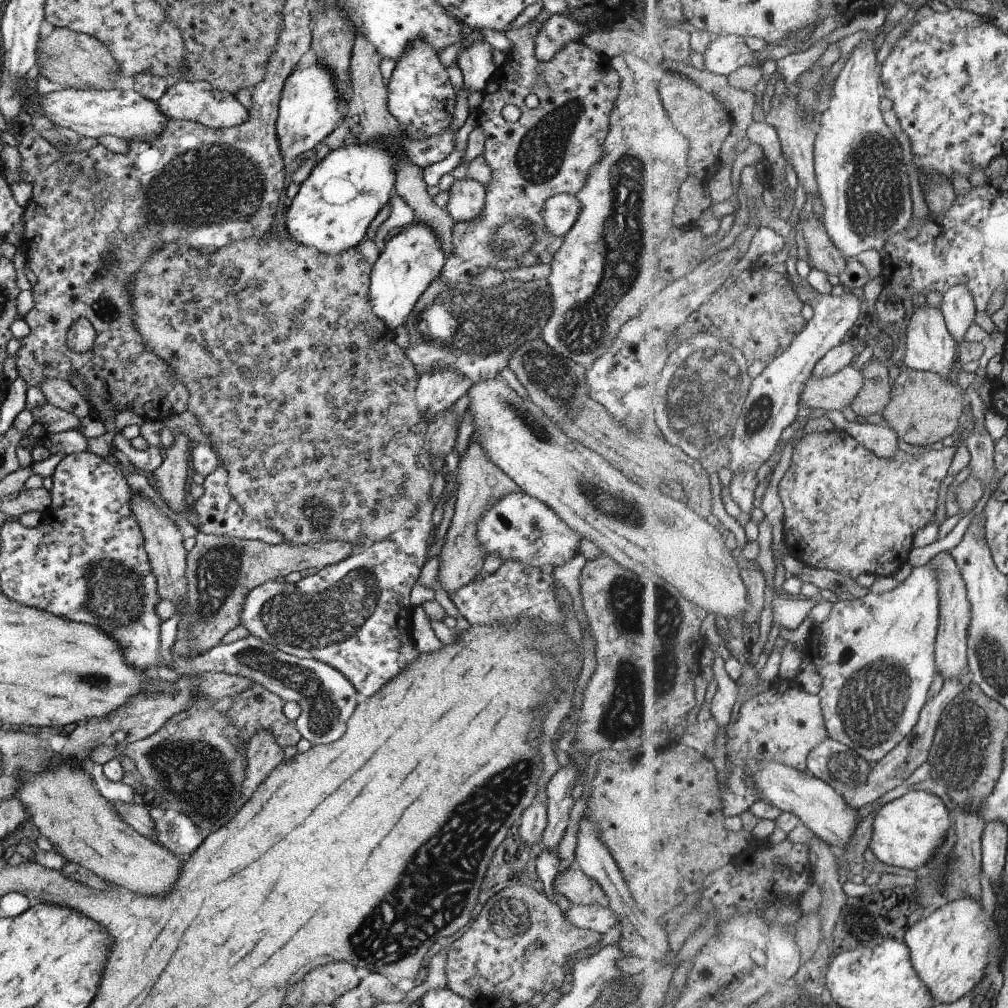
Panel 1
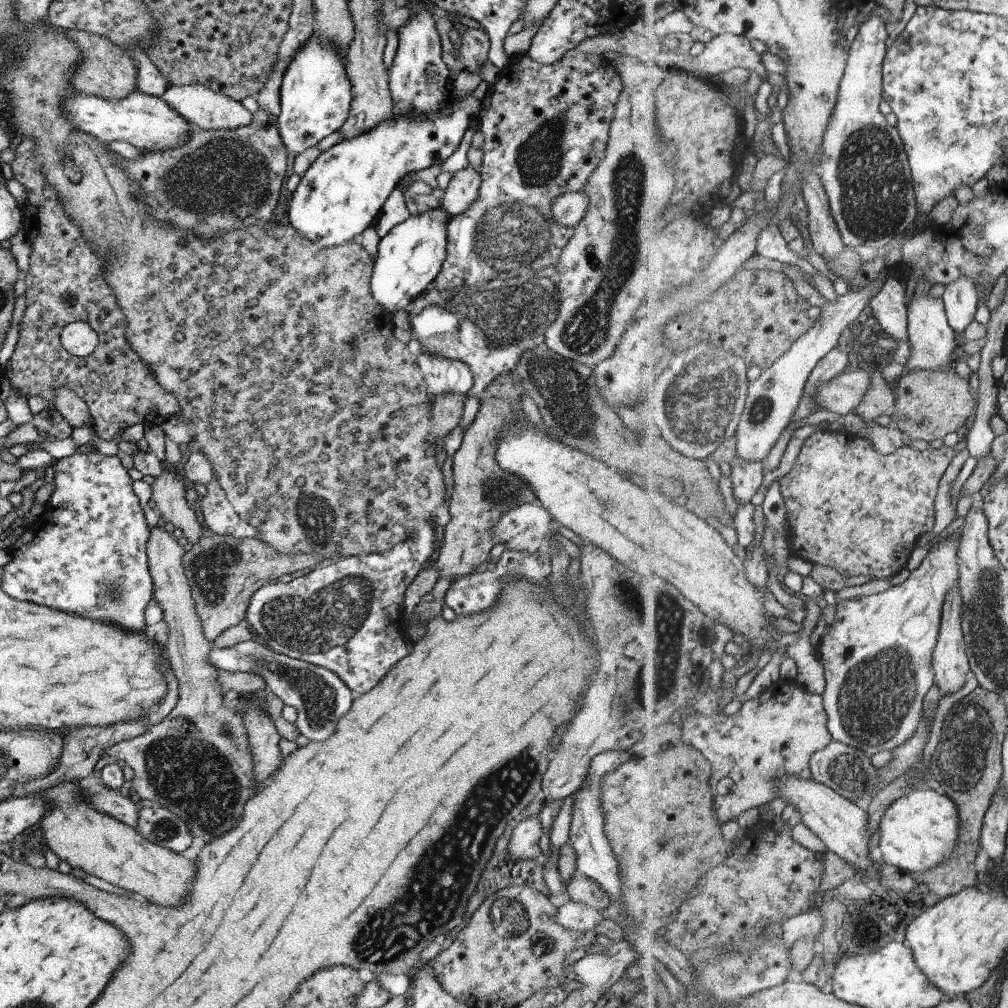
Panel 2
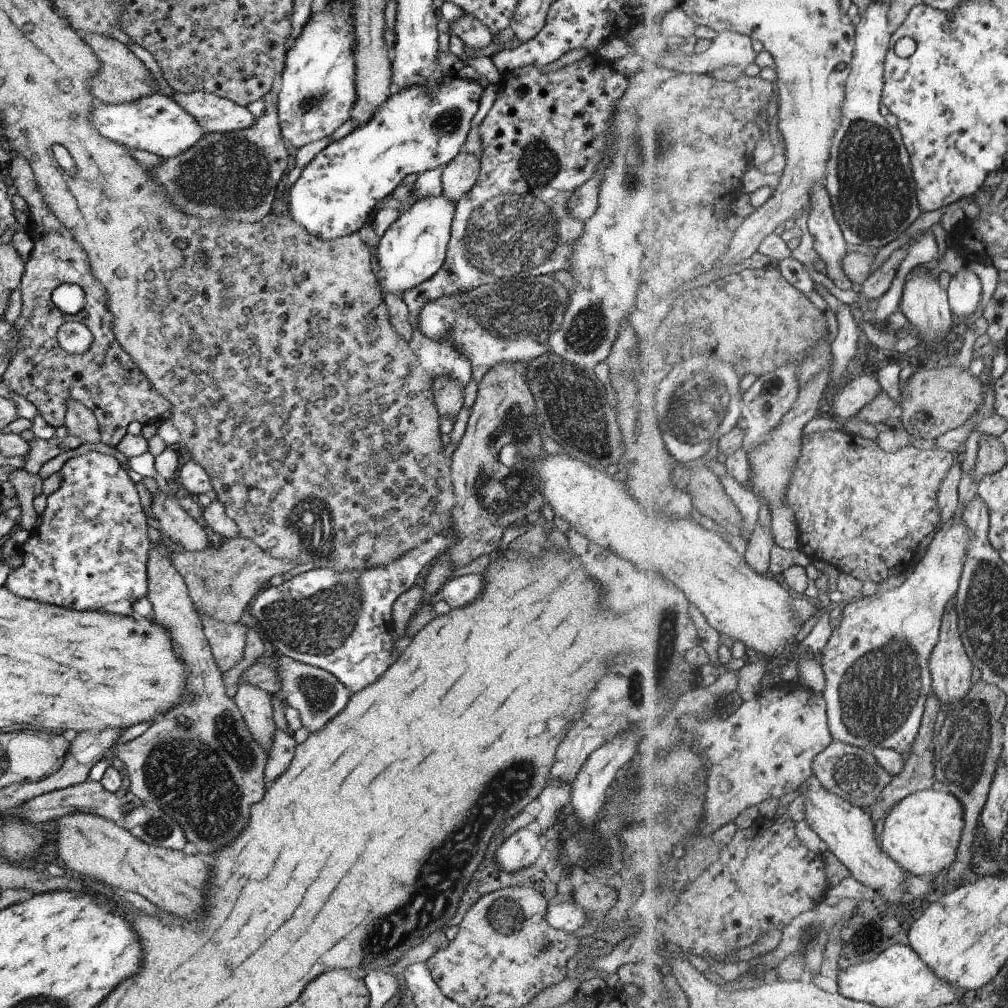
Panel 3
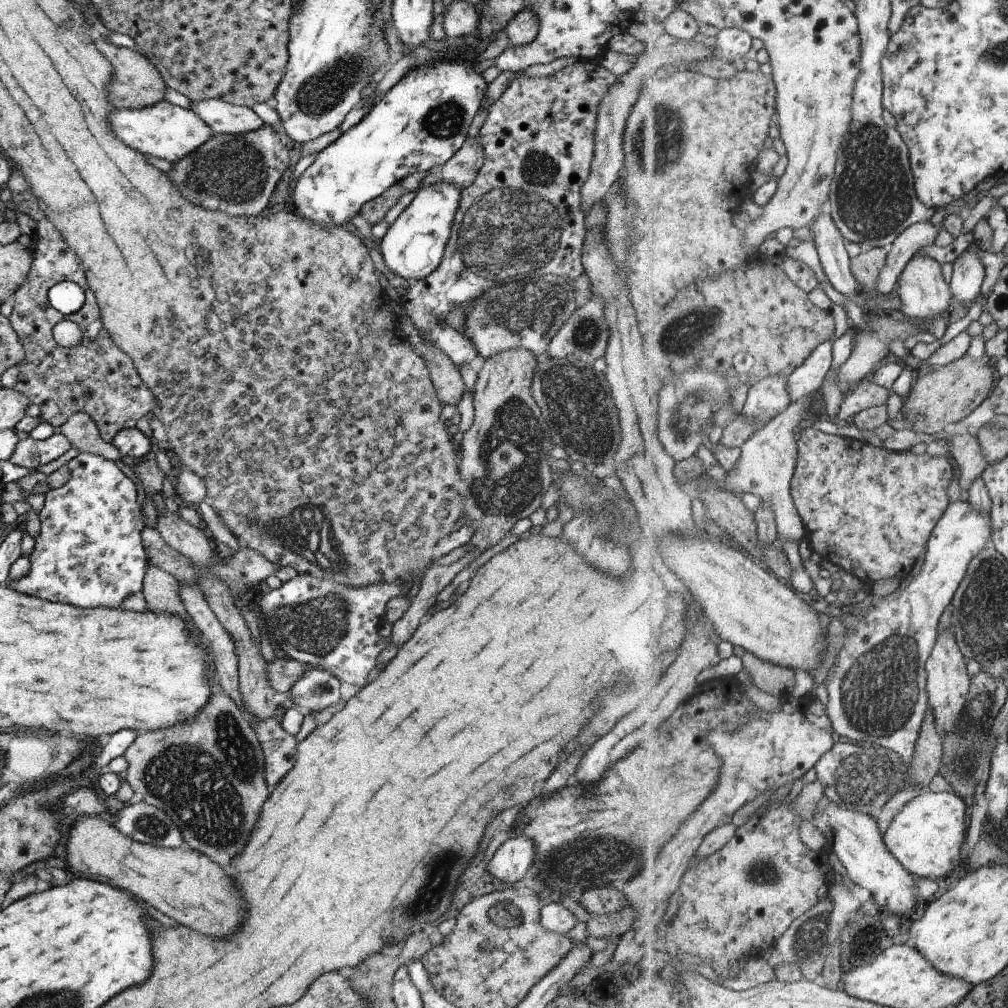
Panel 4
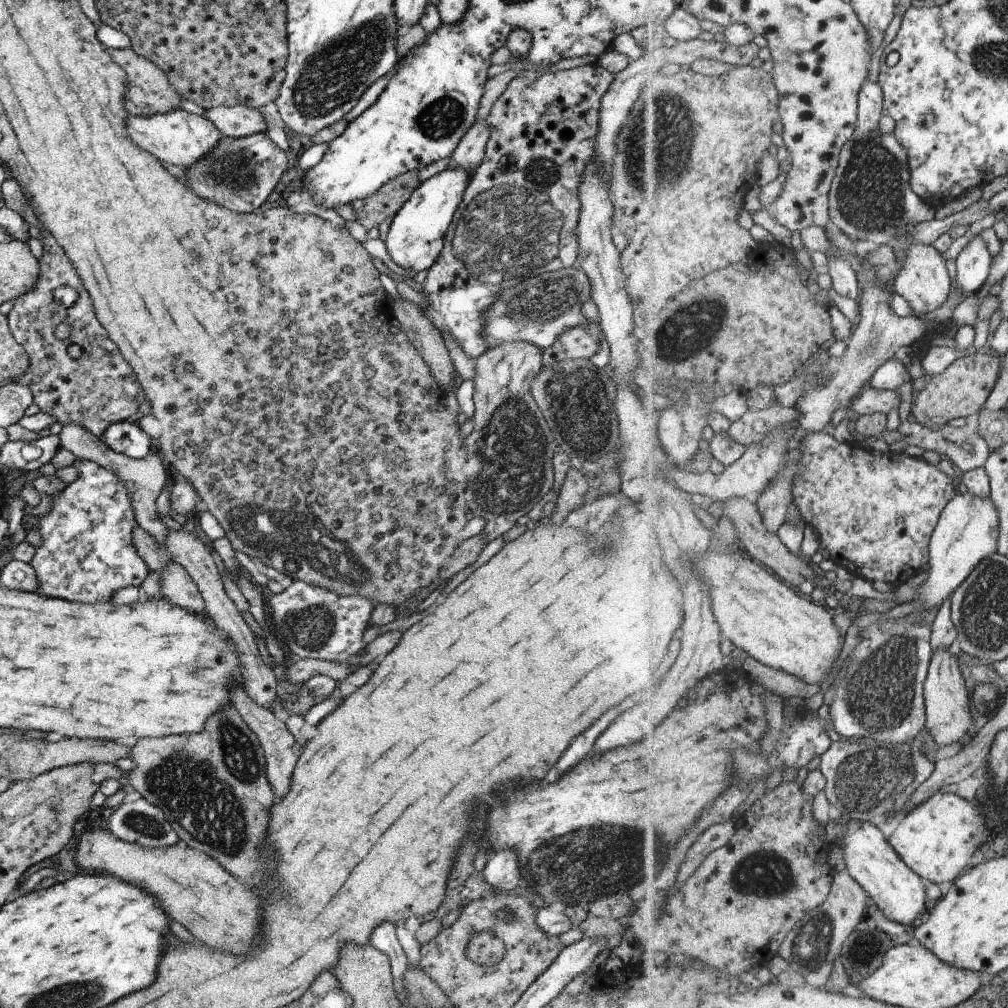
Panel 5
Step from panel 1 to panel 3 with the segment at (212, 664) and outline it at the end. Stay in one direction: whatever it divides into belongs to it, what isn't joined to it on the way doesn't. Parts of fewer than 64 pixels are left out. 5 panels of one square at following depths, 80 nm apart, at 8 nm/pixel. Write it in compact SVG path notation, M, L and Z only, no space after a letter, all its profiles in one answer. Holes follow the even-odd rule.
M269 655L266 658L257 658L262 663L275 663L278 667L277 674L280 678L280 690L283 692L285 706L291 706L297 710L302 727L307 728L309 735L319 730L329 718L333 718L347 702L347 694L344 686L332 674L326 670L300 663L299 661L288 660L283 657Z

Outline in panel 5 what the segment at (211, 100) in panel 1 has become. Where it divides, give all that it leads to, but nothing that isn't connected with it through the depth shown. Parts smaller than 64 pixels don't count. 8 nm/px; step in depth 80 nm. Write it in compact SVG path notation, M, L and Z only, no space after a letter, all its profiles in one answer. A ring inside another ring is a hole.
M245 105L214 106L205 109L209 119L222 137L240 139L255 133L266 133L265 120L256 108Z

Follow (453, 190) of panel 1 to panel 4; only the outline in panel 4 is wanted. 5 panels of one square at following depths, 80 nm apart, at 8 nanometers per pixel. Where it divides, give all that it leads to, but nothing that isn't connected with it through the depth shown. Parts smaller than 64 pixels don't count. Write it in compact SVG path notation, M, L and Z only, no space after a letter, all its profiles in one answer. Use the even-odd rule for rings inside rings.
M465 137L462 145L439 168L439 178L457 185L460 190L473 182L484 161L484 152L477 137Z

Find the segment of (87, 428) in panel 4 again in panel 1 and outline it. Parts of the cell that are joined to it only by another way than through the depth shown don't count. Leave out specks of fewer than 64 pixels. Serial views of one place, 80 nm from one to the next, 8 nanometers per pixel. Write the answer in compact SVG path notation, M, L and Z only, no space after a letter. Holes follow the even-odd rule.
M45 379L40 384L40 391L47 403L72 414L75 418L82 419L91 412L88 402L67 381Z

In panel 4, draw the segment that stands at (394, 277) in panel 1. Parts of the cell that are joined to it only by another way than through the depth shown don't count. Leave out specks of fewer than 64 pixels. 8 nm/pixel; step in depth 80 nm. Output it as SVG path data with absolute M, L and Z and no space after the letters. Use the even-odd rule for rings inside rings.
M439 180L421 188L380 238L380 254L389 270L408 281L426 277L439 264L460 199L460 188Z

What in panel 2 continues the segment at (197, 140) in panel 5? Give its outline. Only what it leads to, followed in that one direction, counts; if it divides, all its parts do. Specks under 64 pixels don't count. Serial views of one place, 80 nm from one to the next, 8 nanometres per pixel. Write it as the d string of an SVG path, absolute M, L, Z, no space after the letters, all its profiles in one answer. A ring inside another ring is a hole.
M137 91L124 99L102 99L93 95L74 94L62 104L66 119L74 126L105 144L111 141L129 143L140 151L166 151L180 147L190 137L190 126L161 97Z

